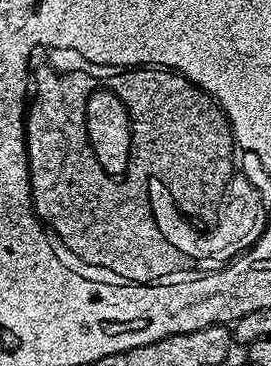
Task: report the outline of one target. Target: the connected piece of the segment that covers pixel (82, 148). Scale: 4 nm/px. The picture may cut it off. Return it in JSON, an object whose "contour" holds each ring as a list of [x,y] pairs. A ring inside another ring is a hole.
{"contour":[[[138,67],[136,69],[121,69],[116,72],[117,75],[111,84],[111,90],[118,95],[123,105],[126,107],[126,113],[129,115],[130,129],[132,131],[132,170],[124,176],[123,181],[120,178],[113,178],[100,168],[99,162],[95,159],[95,153],[89,144],[89,139],[85,133],[85,101],[87,98],[87,88],[81,79],[73,79],[69,84],[61,83],[61,79],[53,71],[36,72],[35,75],[35,91],[38,91],[37,100],[30,102],[27,107],[25,116],[25,137],[29,145],[29,184],[33,190],[33,209],[37,212],[37,218],[50,218],[53,227],[57,227],[57,231],[61,231],[61,239],[65,239],[65,243],[69,243],[69,247],[73,247],[73,251],[81,251],[81,255],[85,255],[85,259],[93,259],[93,263],[105,263],[105,267],[113,267],[113,271],[121,271],[121,275],[129,275],[129,279],[155,279],[155,272],[152,269],[142,269],[141,251],[149,251],[149,239],[157,239],[157,231],[153,231],[153,221],[150,220],[147,211],[148,206],[141,205],[137,208],[137,195],[144,196],[147,191],[147,184],[151,177],[149,174],[159,176],[159,182],[169,192],[179,193],[185,191],[189,187],[189,212],[188,218],[194,219],[199,225],[213,225],[216,221],[216,213],[223,201],[225,190],[228,187],[228,181],[235,174],[233,168],[233,151],[235,152],[235,144],[233,141],[233,130],[227,121],[227,117],[223,113],[220,105],[214,101],[207,92],[201,87],[196,87],[191,80],[185,79],[182,75],[168,69],[158,69],[156,67]],[[133,263],[137,263],[140,271],[133,271]]]}

